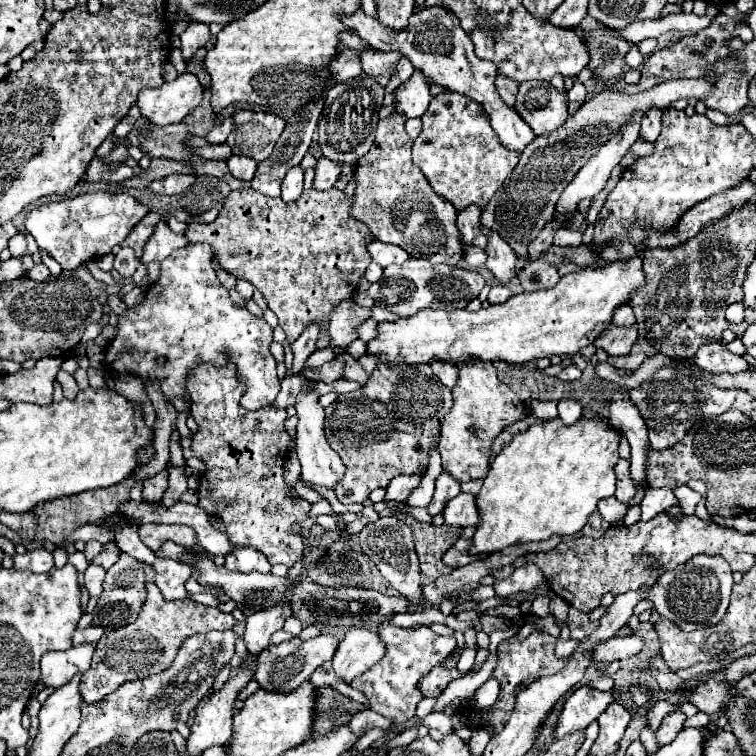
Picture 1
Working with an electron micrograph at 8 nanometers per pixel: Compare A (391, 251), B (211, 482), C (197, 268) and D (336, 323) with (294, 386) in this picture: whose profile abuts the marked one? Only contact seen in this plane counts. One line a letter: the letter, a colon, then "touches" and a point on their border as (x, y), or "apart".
A: apart
B: touches (277, 408)
C: touches (277, 393)
D: apart

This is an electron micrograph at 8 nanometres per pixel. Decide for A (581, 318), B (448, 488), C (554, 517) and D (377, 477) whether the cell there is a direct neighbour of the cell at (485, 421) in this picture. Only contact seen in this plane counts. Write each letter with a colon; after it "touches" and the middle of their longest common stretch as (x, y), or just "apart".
A: touches (474, 359)
B: touches (451, 476)
C: touches (488, 467)
D: touches (445, 416)

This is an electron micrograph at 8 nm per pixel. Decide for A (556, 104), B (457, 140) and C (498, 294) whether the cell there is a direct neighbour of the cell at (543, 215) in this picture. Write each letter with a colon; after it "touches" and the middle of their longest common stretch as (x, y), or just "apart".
A: touches (555, 129)
B: touches (503, 181)
C: apart

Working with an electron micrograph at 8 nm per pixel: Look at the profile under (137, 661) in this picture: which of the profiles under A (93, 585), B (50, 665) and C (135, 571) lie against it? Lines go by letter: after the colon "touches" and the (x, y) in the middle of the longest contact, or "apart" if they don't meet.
A: apart
B: touches (91, 660)
C: touches (143, 603)

